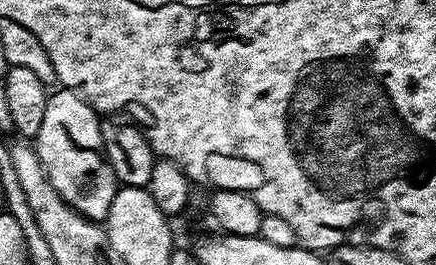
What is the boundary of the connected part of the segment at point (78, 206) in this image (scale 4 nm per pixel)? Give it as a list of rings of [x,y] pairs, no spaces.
[[[62,90],[48,98],[45,117],[41,129],[33,137],[33,146],[44,173],[63,200],[78,215],[103,221],[109,213],[109,205],[113,205],[117,180],[103,151],[101,119],[95,116],[96,108],[78,90]]]

